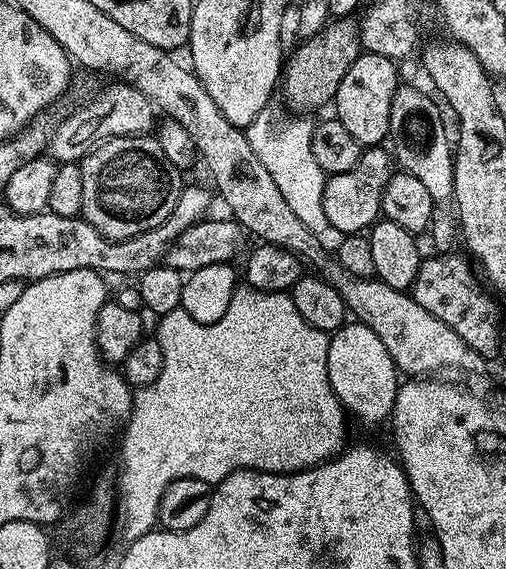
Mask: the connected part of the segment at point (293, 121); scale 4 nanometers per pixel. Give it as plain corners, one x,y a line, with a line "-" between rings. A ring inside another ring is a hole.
265,106
263,112
259,112
259,116
247,127
245,135
251,148
255,148
255,156
263,160
263,168
271,172
271,180
275,180
279,192
283,192
291,212
295,212
295,216
299,216
299,220
303,220
303,224
307,224
313,234
324,235
324,230
330,229
327,215
323,212
323,188
327,176
311,153
314,123
305,119
308,117
286,113
278,106

